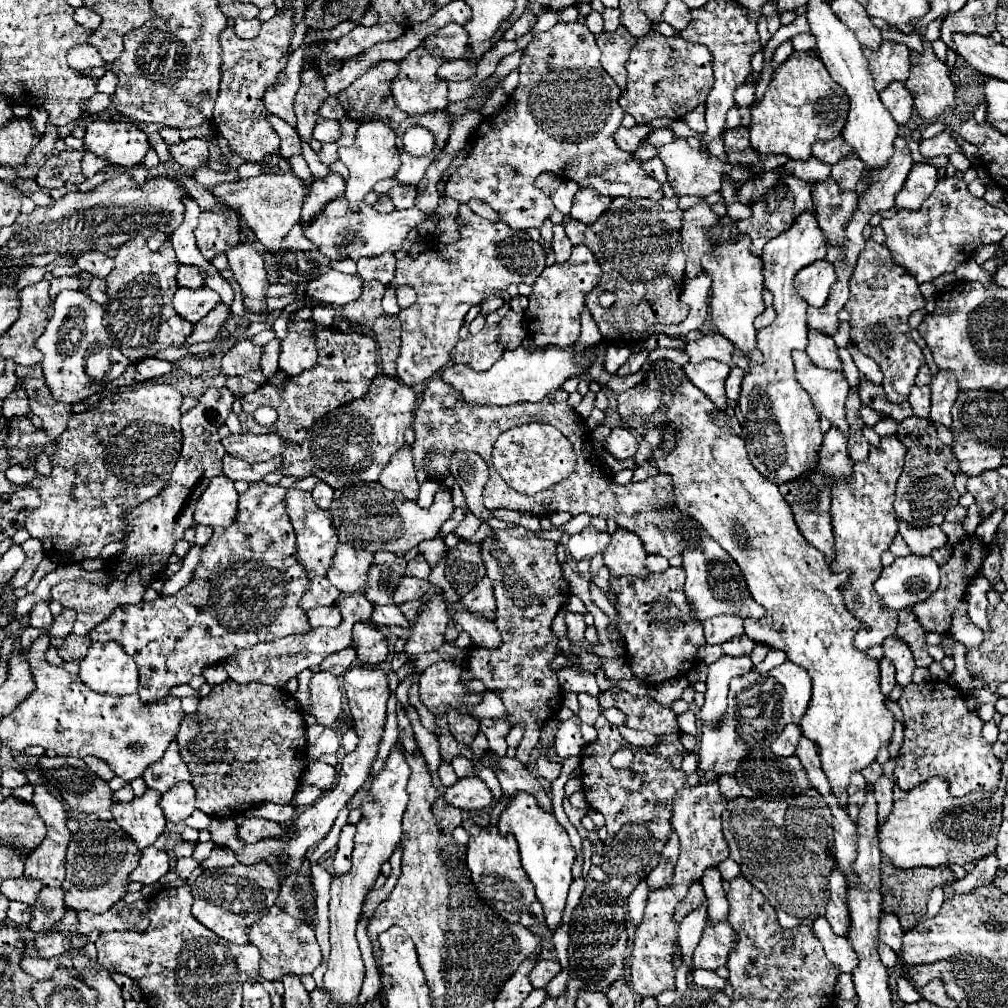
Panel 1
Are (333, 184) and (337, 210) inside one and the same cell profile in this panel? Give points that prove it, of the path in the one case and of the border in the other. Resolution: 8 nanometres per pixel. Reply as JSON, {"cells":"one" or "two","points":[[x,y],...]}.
{"cells":"two","points":[[303,227],[311,225],[311,222],[319,214],[323,213],[323,208],[326,208],[327,204],[340,197],[344,197]]}

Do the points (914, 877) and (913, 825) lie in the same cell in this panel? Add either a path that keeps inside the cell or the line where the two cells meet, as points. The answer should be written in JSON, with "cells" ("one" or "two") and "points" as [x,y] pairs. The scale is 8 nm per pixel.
{"cells":"two","points":[[883,856],[888,857],[888,859],[891,859],[891,862],[895,864],[895,866],[899,866],[899,868],[904,869],[918,867],[950,867]]}

